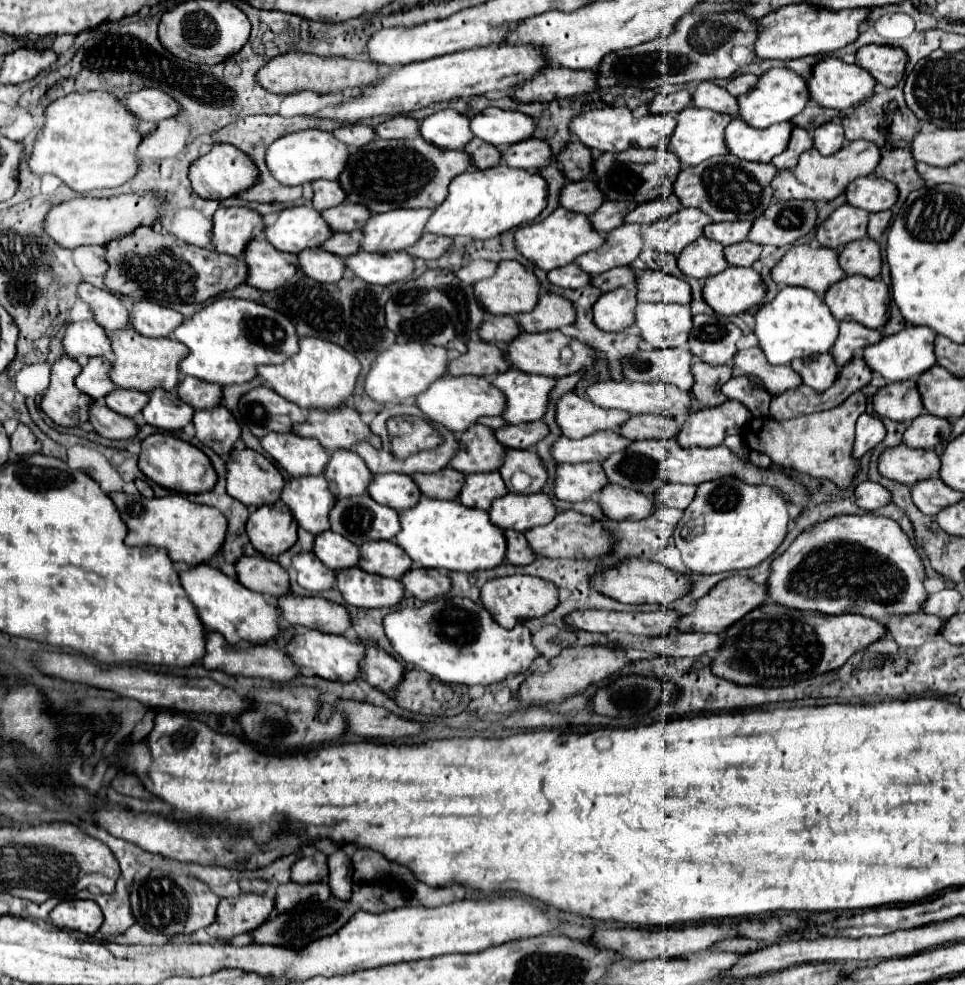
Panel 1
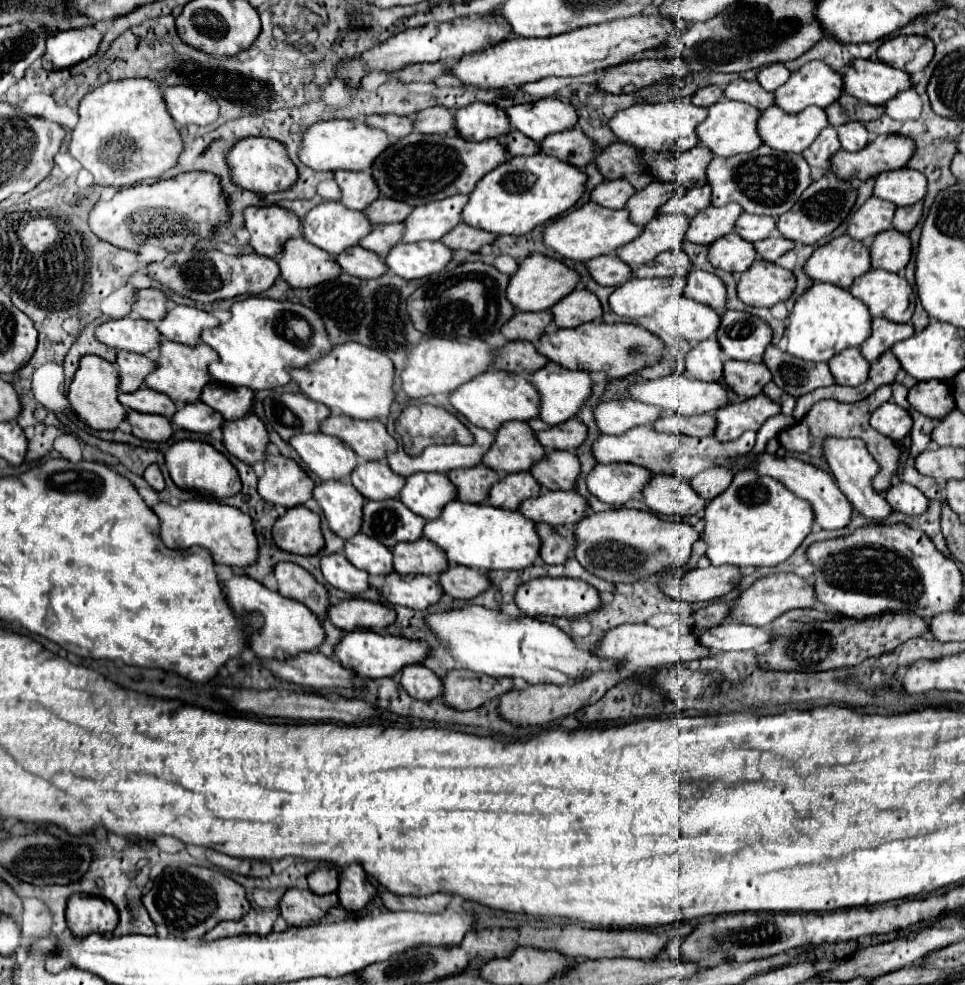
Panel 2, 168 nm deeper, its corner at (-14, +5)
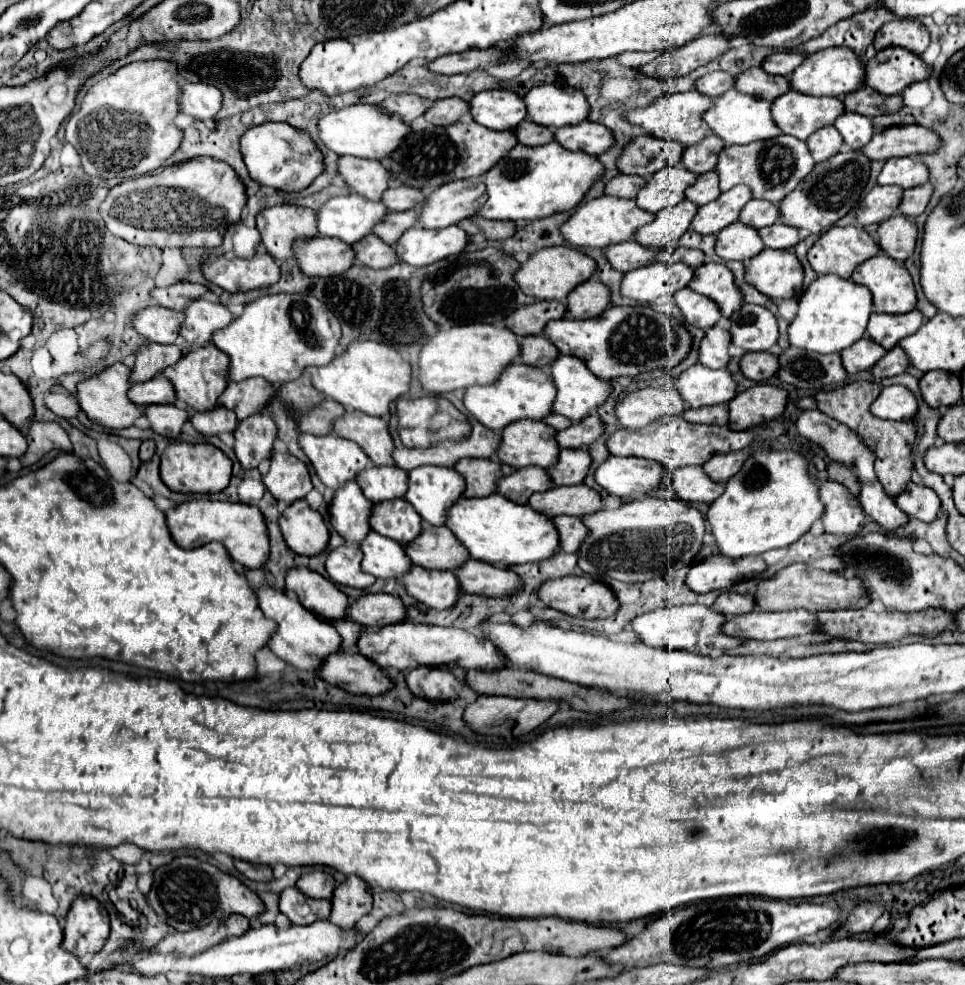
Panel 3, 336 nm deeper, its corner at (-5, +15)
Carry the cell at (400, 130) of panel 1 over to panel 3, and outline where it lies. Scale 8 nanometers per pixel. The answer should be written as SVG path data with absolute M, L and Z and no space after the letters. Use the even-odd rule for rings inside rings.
M443 98L435 100L425 112L425 120L435 126L451 126L459 122L465 114L469 114L469 102L461 98Z

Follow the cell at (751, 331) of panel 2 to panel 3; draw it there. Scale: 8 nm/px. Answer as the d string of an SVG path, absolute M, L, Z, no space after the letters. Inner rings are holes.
M743 304L741 310L731 316L731 334L733 344L747 352L769 350L779 338L777 318L763 306Z

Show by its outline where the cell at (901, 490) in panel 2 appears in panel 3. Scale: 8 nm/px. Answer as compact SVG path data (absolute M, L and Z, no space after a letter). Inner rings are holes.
M913 482L903 494L899 494L899 498L895 498L895 502L899 508L903 508L903 512L921 522L933 522L941 512L939 496L931 488Z

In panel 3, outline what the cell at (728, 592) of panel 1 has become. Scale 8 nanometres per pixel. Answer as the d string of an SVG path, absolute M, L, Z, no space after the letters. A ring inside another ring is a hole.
M791 564L781 572L777 572L777 576L763 580L757 586L757 606L765 612L795 610L795 608L823 612L823 610L861 608L867 604L869 604L869 594L859 578L845 578L839 572L817 570L817 568L809 568L807 564Z

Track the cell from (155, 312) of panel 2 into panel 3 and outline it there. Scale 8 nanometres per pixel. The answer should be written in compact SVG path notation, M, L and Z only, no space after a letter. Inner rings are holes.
M181 282L181 284L167 286L167 288L155 288L151 292L151 296L159 306L165 306L165 308L171 308L171 310L183 310L183 308L187 308L187 304L191 300L197 300L207 292L209 292L209 288L203 286L203 284Z

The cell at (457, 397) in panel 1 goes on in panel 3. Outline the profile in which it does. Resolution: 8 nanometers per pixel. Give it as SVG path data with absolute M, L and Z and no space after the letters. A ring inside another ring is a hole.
M517 362L507 366L495 384L467 388L463 402L469 414L473 414L483 426L501 432L505 426L521 418L529 420L547 418L551 414L551 404L555 402L555 384L551 384L551 374L545 372L545 368L525 366Z

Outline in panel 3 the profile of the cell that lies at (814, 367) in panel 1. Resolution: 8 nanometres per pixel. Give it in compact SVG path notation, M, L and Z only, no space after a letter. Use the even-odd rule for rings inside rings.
M861 338L851 348L843 350L841 358L843 358L843 366L847 368L847 372L857 374L863 370L871 370L873 364L877 364L885 354L887 350L881 344L877 344L871 338Z

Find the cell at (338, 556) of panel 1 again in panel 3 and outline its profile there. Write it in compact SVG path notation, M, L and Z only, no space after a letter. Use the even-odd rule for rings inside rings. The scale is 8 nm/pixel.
M371 532L363 542L363 562L361 570L365 574L373 574L381 580L397 580L403 574L411 570L411 558L407 556L405 548L395 542L379 536L377 532Z

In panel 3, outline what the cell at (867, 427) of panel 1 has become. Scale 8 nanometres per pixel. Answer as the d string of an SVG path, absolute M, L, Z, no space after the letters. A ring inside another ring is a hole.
M889 386L883 388L873 402L871 412L883 420L913 420L917 414L917 400L905 386Z

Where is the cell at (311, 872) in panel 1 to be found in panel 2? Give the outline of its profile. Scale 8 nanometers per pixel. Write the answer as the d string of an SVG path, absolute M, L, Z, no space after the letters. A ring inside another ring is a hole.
M316 868L308 874L308 888L316 894L336 892L338 888L338 872L334 868Z

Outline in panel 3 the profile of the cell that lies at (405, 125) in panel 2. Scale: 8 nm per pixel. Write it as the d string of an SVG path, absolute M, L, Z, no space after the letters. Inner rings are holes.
M391 94L381 106L393 114L399 114L407 122L423 116L423 112L427 112L429 108L427 102L415 94Z

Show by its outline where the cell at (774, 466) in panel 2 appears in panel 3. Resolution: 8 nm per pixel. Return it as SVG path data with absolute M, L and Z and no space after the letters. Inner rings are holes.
M827 480L821 486L821 500L825 504L825 532L835 536L853 536L867 524L863 506L847 488L843 488L843 484Z

